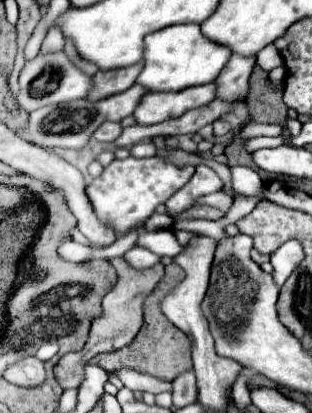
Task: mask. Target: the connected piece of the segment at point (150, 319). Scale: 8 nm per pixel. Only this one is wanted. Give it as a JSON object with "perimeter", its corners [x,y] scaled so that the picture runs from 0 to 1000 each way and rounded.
{"perimeter":[[[561,637],[535,642],[529,646],[529,676],[484,709],[484,719],[471,719],[471,729],[465,729],[465,782],[458,782],[446,811],[426,821],[426,831],[394,840],[394,845],[381,845],[381,850],[362,850],[362,855],[324,855],[292,879],[324,884],[343,898],[369,898],[381,889],[426,889],[426,893],[452,893],[452,898],[490,903],[497,913],[529,913],[529,918],[561,918],[574,903],[606,898],[612,893],[612,835],[606,835],[606,821],[554,782],[535,777],[535,768],[522,763],[522,753],[510,743],[516,724],[587,671],[593,671],[593,656],[574,642],[561,642]]]}

